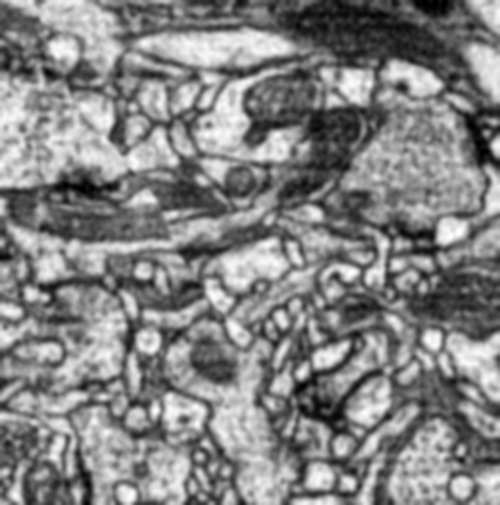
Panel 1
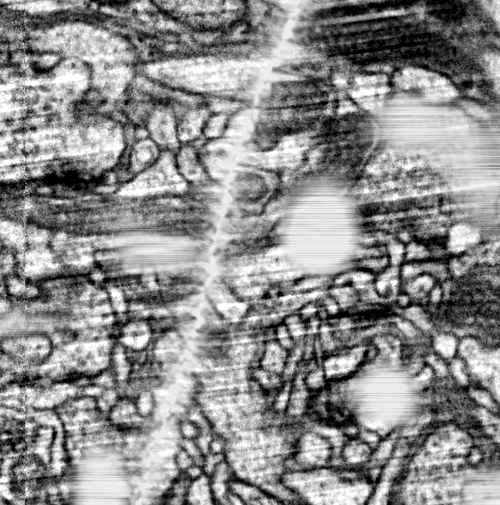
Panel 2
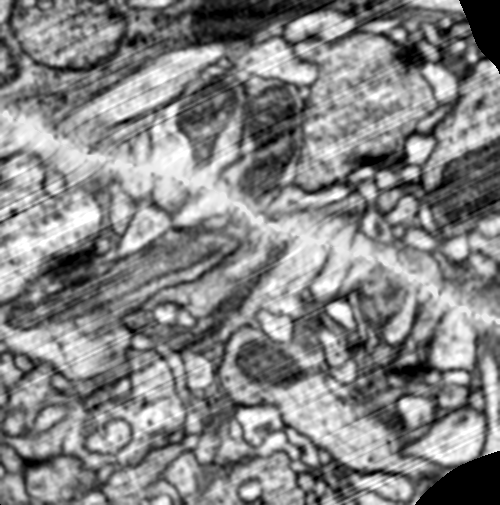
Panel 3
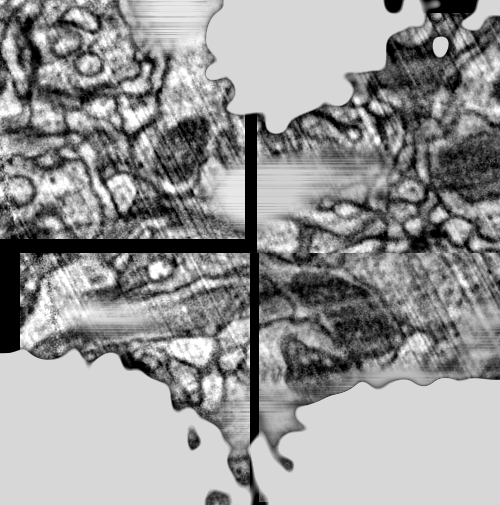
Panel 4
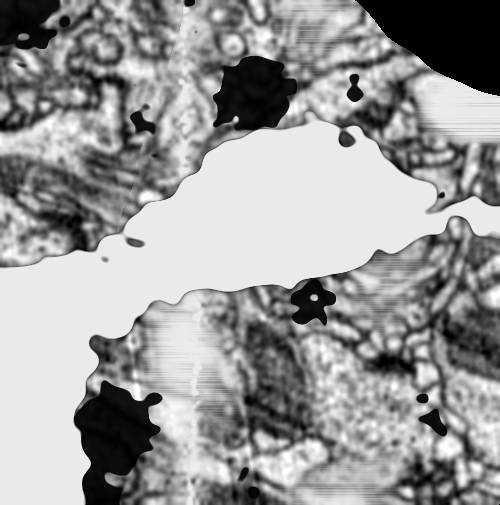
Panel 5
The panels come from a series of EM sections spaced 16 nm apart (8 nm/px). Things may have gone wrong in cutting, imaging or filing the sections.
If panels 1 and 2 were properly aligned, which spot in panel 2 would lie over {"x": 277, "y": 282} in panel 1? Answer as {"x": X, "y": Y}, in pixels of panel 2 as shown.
{"x": 290, "y": 288}

